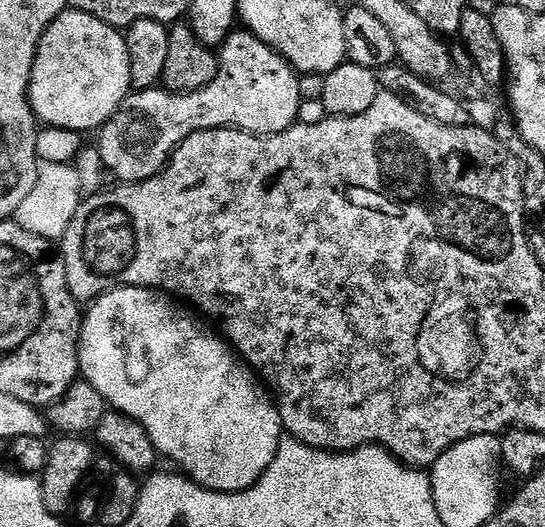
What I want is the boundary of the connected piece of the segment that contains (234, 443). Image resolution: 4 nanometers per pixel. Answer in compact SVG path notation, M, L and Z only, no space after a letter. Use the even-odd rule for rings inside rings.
M118 287L115 291L109 291L107 295L93 300L89 304L88 310L82 321L82 331L78 335L78 370L81 378L90 383L92 389L96 389L96 393L100 393L100 397L104 397L104 401L113 410L140 421L140 425L144 425L148 437L152 437L152 445L158 450L158 454L163 460L171 459L178 466L175 468L187 479L191 479L193 483L198 483L202 487L207 487L210 491L248 489L263 475L268 469L268 465L272 465L272 461L276 457L276 449L281 445L284 435L278 404L272 398L271 392L256 378L255 372L235 354L225 338L219 337L217 334L209 335L189 315L191 312L185 306L179 305L171 296L149 287Z

